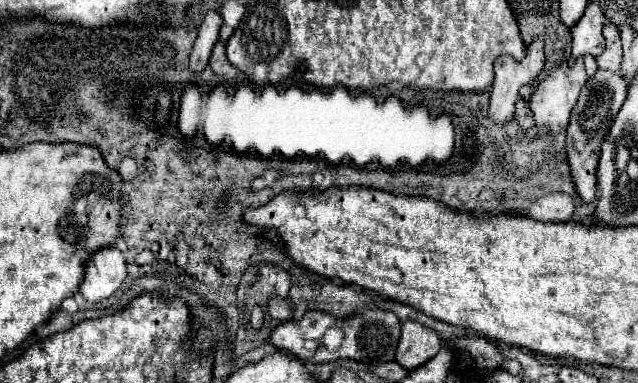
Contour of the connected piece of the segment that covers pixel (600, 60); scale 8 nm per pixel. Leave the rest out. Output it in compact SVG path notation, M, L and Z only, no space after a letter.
M606 23L604 27L604 37L606 37L606 49L602 55L596 57L596 63L600 69L620 73L620 63L622 63L622 45L620 45L620 31Z

